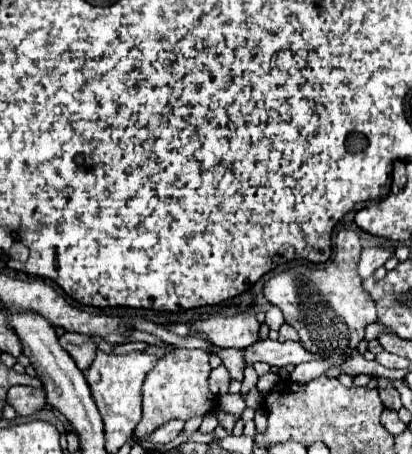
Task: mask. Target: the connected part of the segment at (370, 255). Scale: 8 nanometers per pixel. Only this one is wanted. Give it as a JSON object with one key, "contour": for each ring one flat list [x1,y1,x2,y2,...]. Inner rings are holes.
{"contour":[[368,247,362,251,362,257,360,257,360,265,358,265,358,273,362,279,368,279,370,275,374,275,374,271,378,267,382,267,388,259,392,257,390,251,382,249,382,247]]}

